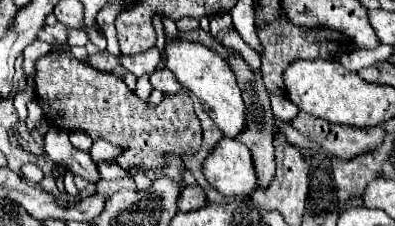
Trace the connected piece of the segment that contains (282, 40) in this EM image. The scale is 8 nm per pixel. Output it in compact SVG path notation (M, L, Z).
M282 16L278 22L274 24L264 24L258 30L258 38L264 46L264 54L262 54L262 74L264 74L264 86L268 88L268 92L284 96L286 94L286 86L282 84L282 72L286 68L286 64L290 64L290 60L296 58L328 58L328 60L338 60L342 56L342 52L350 52L350 44L352 40L346 40L346 36L334 36L334 32L330 32L328 28L318 28L318 30L306 30L306 28L298 28L294 24L288 22L286 16Z

